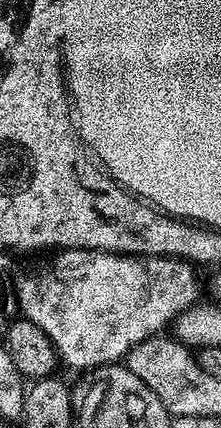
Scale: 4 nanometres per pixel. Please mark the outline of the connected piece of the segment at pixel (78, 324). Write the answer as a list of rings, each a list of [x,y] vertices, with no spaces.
[[[67,248],[58,251],[54,256],[57,257],[46,268],[41,268],[38,272],[33,272],[18,282],[17,304],[21,307],[20,315],[24,319],[35,322],[35,326],[39,326],[39,330],[43,330],[47,338],[51,338],[51,342],[57,347],[57,355],[62,365],[70,364],[73,368],[81,368],[80,370],[92,370],[101,367],[102,364],[116,364],[128,355],[134,345],[151,336],[164,333],[165,324],[170,325],[180,312],[187,310],[202,299],[203,284],[197,281],[196,270],[198,269],[184,259],[172,256],[130,256],[120,252],[103,252],[96,248]]]

